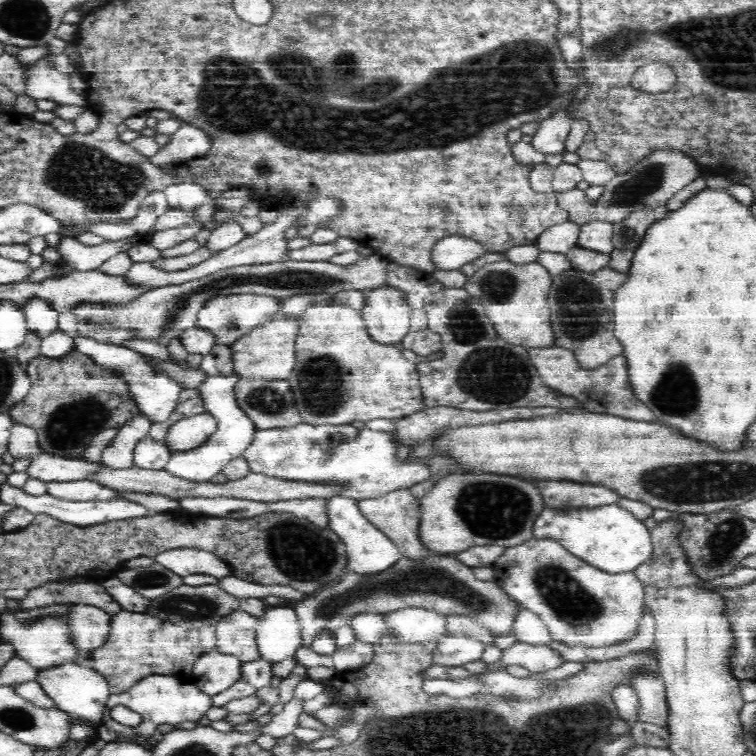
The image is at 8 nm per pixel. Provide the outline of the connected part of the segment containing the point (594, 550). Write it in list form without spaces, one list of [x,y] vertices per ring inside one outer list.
[[[618,502],[606,503],[598,508],[568,510],[556,514],[550,512],[553,511],[546,510],[546,514],[538,518],[534,524],[533,536],[548,535],[558,539],[572,554],[597,566],[600,570],[611,573],[634,571],[652,556],[651,528]]]

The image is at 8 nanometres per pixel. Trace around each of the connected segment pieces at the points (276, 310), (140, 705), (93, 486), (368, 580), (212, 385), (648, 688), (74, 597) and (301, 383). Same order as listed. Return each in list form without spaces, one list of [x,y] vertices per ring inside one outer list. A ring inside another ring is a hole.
[[[231,294],[230,296],[217,296],[209,300],[197,316],[197,326],[209,332],[213,336],[213,348],[225,346],[232,349],[232,346],[248,336],[252,330],[270,324],[284,315],[282,299],[274,295],[263,294]]]
[[[158,674],[144,678],[128,692],[114,694],[108,698],[100,724],[118,736],[126,737],[126,739],[136,736],[143,738],[144,741],[154,740],[154,734],[156,734],[159,724],[167,723],[174,726],[194,724],[202,716],[206,716],[212,706],[214,706],[212,695],[197,688],[189,678]],[[114,706],[126,706],[130,710],[138,712],[142,720],[136,726],[126,726],[126,724],[116,722],[110,715],[110,710]]]
[[[87,480],[66,481],[66,482],[49,482],[48,492],[58,498],[66,500],[121,500],[129,502],[124,493],[118,492],[106,486],[100,486],[95,482]]]
[[[445,554],[430,556],[422,562],[401,558],[386,573],[374,577],[355,576],[348,571],[340,581],[293,604],[296,619],[300,622],[304,649],[311,648],[321,635],[334,634],[338,628],[348,625],[350,618],[356,614],[383,615],[406,607],[420,607],[443,616],[462,614],[474,618],[498,636],[513,633],[515,622],[523,612],[521,604],[513,600],[494,579],[479,580],[471,567]]]
[[[205,373],[205,377],[195,386],[195,389],[204,403],[206,413],[217,422],[217,429],[200,448],[171,454],[168,462],[163,466],[163,472],[193,484],[208,484],[216,474],[222,473],[229,460],[236,458],[236,455],[242,453],[252,442],[256,428],[234,399],[233,388],[236,379],[236,374],[226,376]]]
[[[654,675],[639,677],[632,687],[638,691],[642,701],[642,712],[638,720],[668,727],[668,716],[671,710],[666,695],[666,683],[662,678]]]
[[[52,579],[29,588],[24,598],[18,600],[18,604],[14,606],[11,613],[8,613],[8,616],[44,609],[52,604],[62,604],[62,602],[98,606],[114,616],[125,611],[122,604],[112,597],[102,582]]]
[[[314,304],[299,319],[294,343],[296,366],[287,381],[294,398],[294,412],[306,424],[343,425],[370,422],[376,418],[398,420],[427,408],[417,365],[410,363],[400,346],[378,344],[372,340],[358,310],[340,304]]]

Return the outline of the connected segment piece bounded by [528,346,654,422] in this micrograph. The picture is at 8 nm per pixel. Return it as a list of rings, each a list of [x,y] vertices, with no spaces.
[[[561,346],[546,348],[528,348],[530,360],[542,377],[542,382],[551,389],[557,390],[576,403],[577,408],[586,412],[612,414],[636,422],[654,422],[654,414],[631,393],[627,384],[626,361],[623,355],[610,358],[594,369],[580,366],[574,351]]]

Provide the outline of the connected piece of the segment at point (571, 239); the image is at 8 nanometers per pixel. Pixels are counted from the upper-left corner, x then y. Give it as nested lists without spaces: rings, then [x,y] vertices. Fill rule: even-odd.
[[[570,221],[564,224],[552,226],[542,233],[538,238],[536,247],[541,252],[548,252],[550,254],[566,255],[570,253],[579,237],[580,226],[572,224]]]

